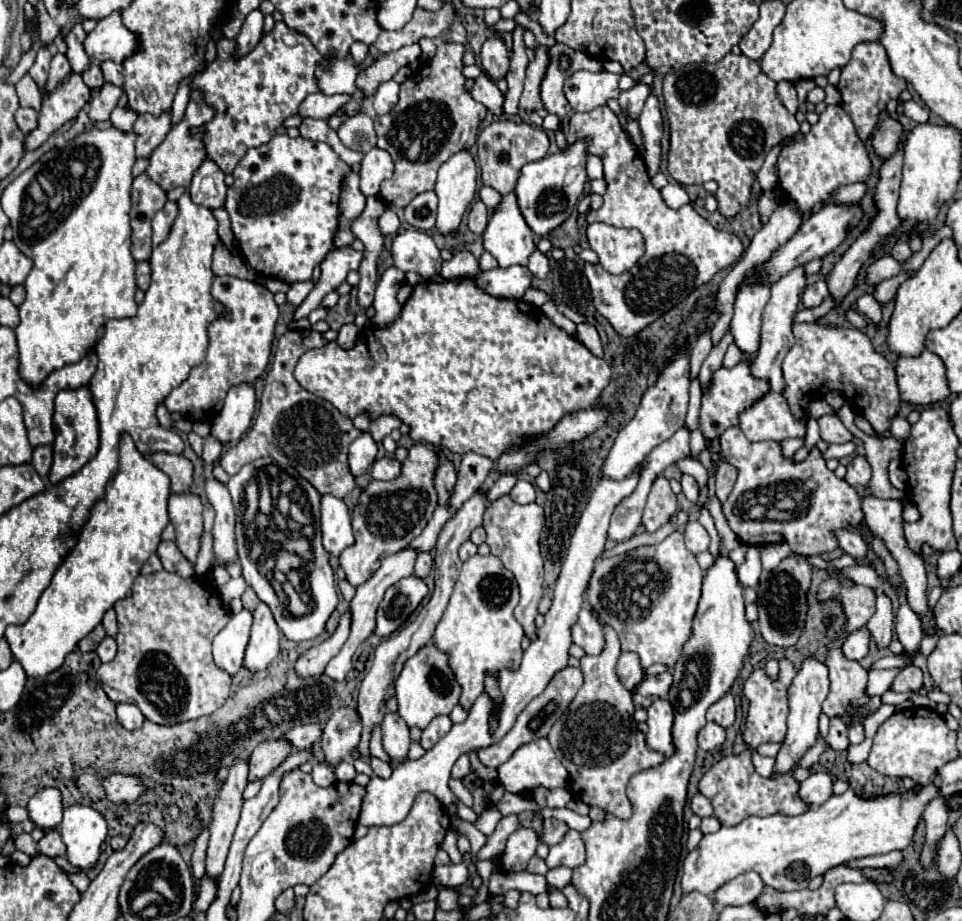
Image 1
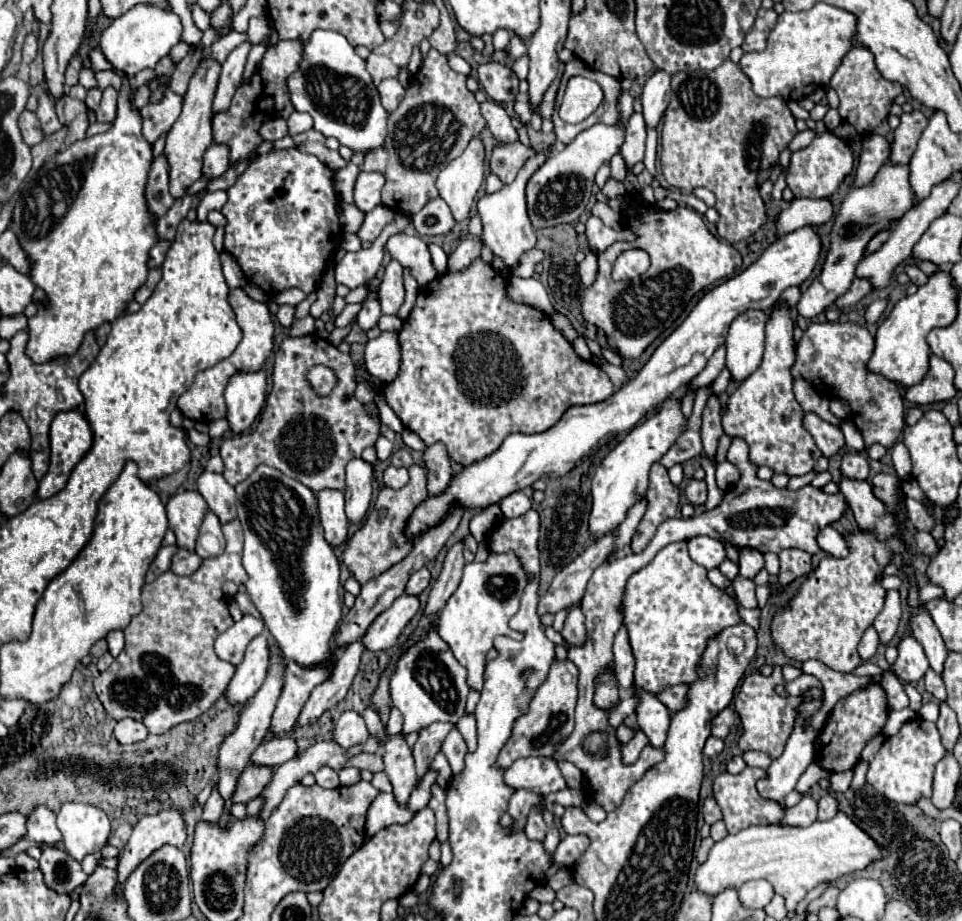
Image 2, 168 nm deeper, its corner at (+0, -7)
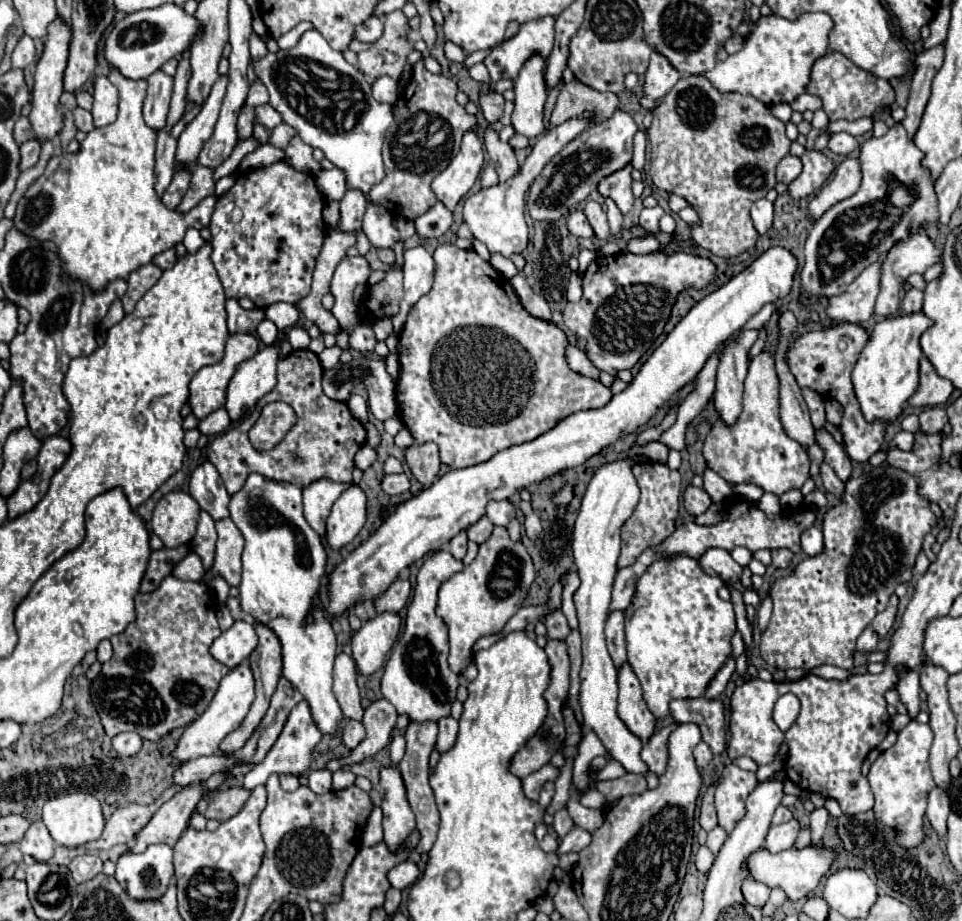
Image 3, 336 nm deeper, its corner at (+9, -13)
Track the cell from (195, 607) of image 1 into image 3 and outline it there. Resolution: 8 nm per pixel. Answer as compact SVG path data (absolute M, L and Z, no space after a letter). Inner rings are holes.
M230 517L216 521L216 531L218 541L212 569L200 581L182 581L168 575L158 589L138 593L136 621L110 639L114 657L102 665L100 675L90 687L94 707L108 737L134 731L142 739L160 741L172 729L186 727L206 711L220 679L230 671L208 651L210 643L220 635L210 581L220 575L228 585L240 583L244 539Z

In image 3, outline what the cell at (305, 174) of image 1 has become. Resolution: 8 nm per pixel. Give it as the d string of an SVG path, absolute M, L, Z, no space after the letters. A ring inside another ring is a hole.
M286 161L270 167L252 169L236 179L236 185L216 201L210 231L212 231L212 263L218 271L226 297L250 297L256 307L266 309L272 303L296 303L310 293L316 257L322 249L326 225L322 221L324 199L314 183L314 177L294 169Z

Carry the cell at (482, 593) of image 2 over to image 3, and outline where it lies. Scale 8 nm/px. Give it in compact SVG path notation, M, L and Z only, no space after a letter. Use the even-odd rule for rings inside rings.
M494 527L492 537L480 545L476 559L458 575L448 579L438 591L436 615L448 627L450 655L448 665L456 675L472 663L474 643L480 637L498 633L510 617L522 607L522 601L534 581L534 565L522 543L510 541L506 527Z

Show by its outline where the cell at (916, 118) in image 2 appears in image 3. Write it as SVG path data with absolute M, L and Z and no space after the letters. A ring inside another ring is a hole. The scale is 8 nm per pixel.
M936 45L916 55L916 69L912 75L912 89L906 105L906 117L900 123L906 129L908 139L912 139L920 127L920 119L930 97L930 85L936 71L942 67L942 61L944 61L944 45Z

